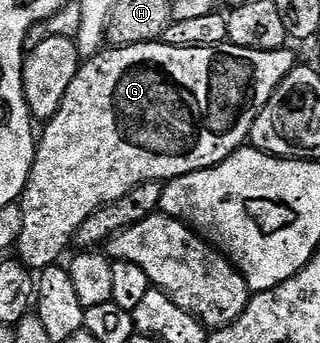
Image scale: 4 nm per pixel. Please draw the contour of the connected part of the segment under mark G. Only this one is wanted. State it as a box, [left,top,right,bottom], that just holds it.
[17,40,297,271]

